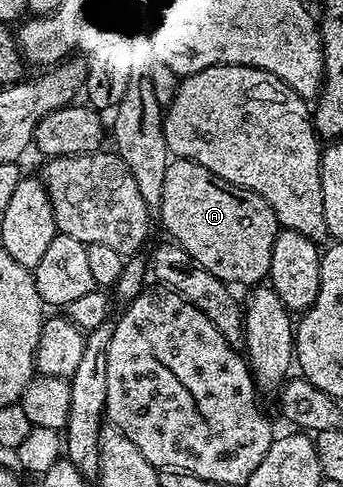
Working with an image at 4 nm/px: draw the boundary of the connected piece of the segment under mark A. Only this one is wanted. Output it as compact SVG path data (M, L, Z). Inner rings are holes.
M183 159L169 160L166 167L166 179L162 182L162 207L158 221L164 224L171 240L187 251L193 261L198 262L210 275L229 286L248 285L256 287L265 280L270 271L274 243L278 232L276 213L272 205L249 189L232 185L226 179L214 175L209 169L203 169L198 163Z

